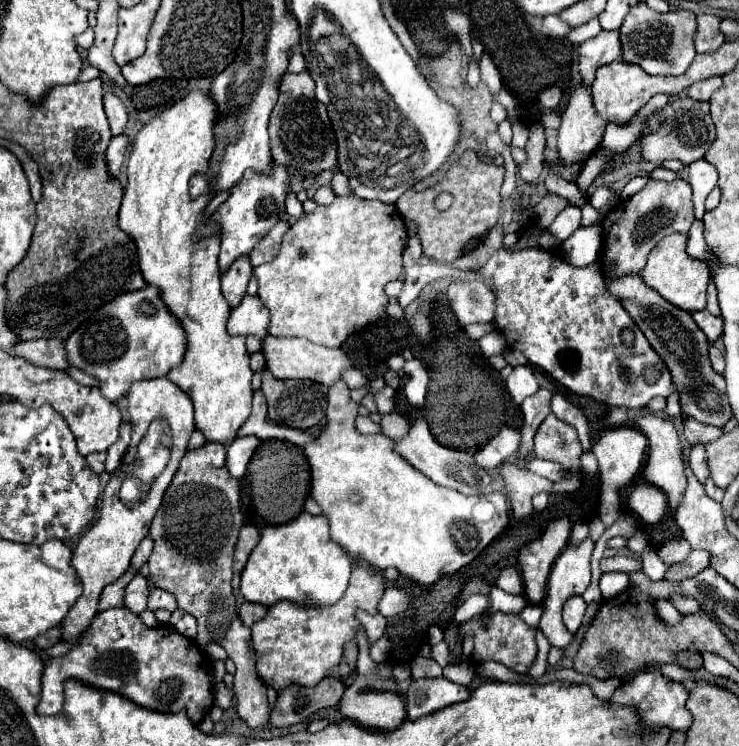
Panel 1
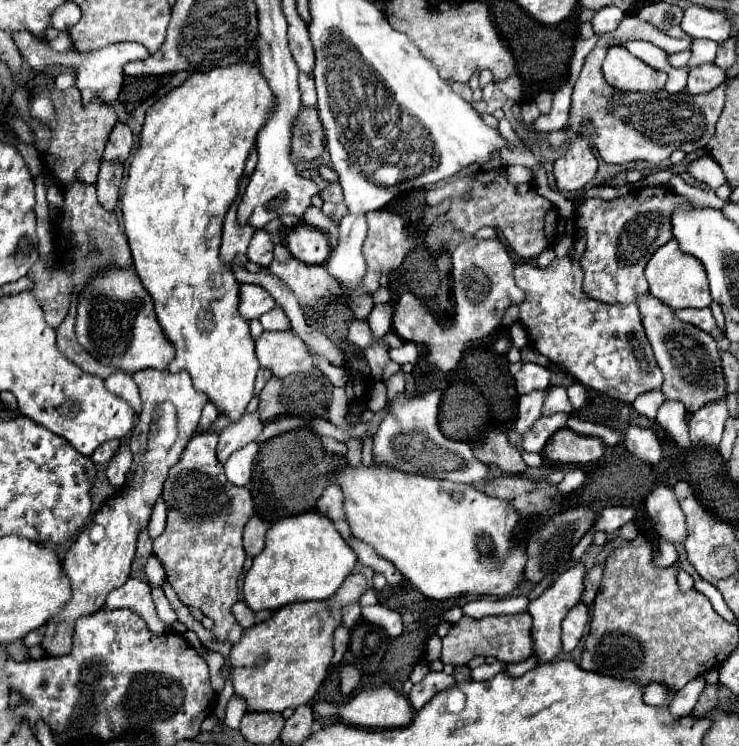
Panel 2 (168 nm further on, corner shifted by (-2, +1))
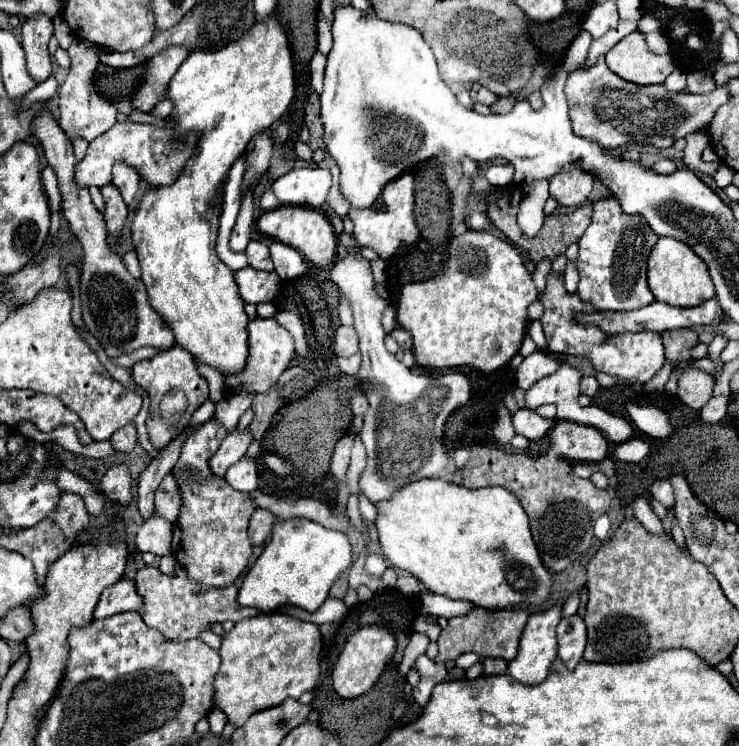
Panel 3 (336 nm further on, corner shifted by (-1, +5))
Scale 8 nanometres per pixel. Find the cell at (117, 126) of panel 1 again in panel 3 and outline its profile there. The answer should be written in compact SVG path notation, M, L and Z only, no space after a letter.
M125 164L115 166L115 168L113 168L113 186L119 188L125 204L127 204L129 208L133 208L135 194L137 194L137 190L139 190L139 174L137 174L133 168L125 166Z

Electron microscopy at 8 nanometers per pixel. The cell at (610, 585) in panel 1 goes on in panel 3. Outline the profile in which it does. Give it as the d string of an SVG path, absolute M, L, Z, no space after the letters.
M561 606L529 616L519 642L519 654L515 660L509 662L507 674L527 684L537 684L547 678L549 668L557 658L555 628L559 620Z

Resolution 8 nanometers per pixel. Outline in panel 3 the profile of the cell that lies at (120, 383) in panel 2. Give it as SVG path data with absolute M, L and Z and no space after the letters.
M129 422L121 430L117 430L117 434L113 434L111 442L117 452L133 452L133 448L137 444L137 430L135 430L133 422Z

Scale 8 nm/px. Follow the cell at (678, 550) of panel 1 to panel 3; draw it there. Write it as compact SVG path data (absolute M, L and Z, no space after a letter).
M657 478L651 486L651 494L665 506L671 508L675 504L675 496L673 496L673 486L669 482L669 478Z

